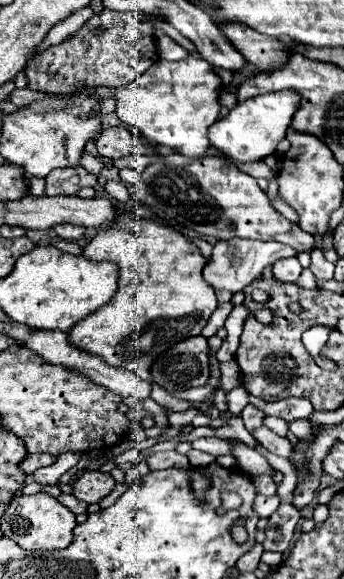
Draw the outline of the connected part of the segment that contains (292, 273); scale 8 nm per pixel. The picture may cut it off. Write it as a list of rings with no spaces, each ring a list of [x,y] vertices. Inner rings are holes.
[[[285,258],[285,260],[277,260],[277,264],[273,264],[273,272],[275,278],[281,282],[295,282],[301,274],[303,266],[299,264],[297,258]]]

